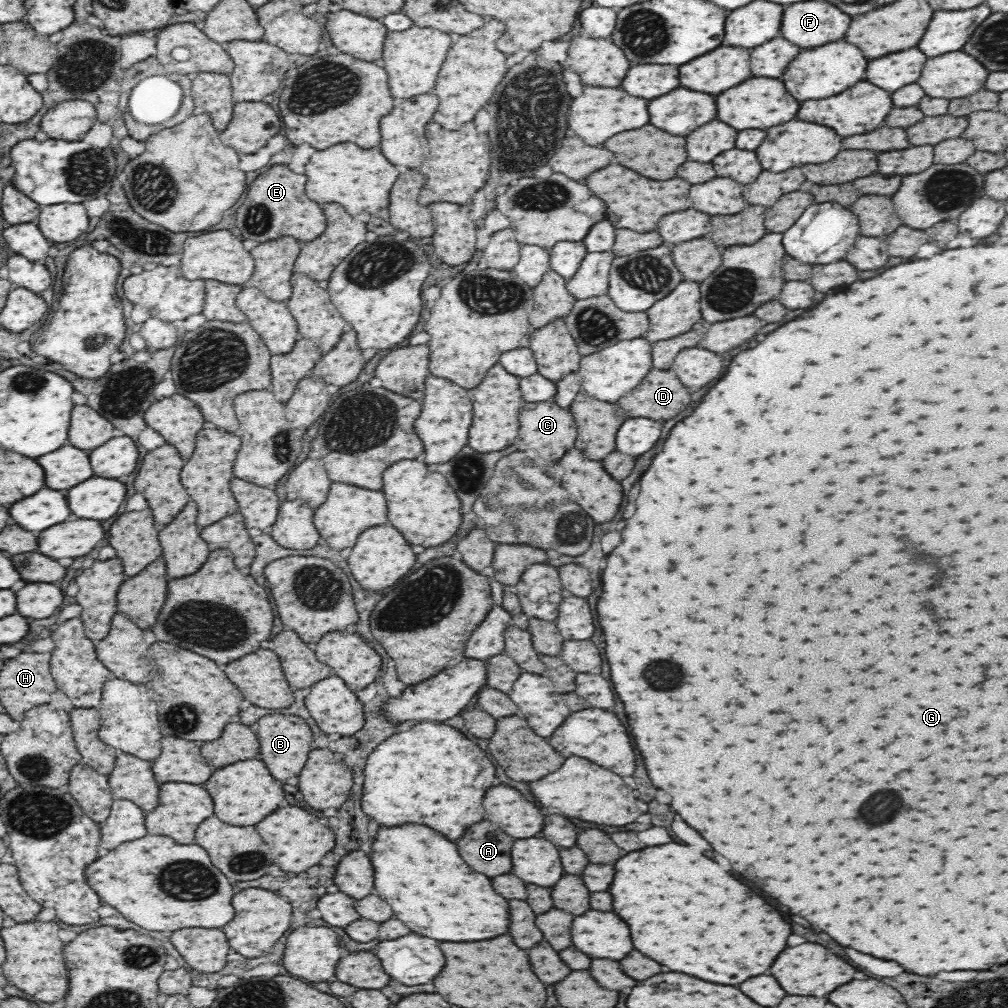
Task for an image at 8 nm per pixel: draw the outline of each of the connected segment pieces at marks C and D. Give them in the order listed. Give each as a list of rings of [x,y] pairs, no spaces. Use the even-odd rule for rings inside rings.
[[[554,402],[525,403],[519,410],[520,434],[514,440],[518,450],[546,450],[542,452],[548,460],[558,460],[564,456],[566,450],[570,450],[576,442],[576,424],[568,408],[560,408]]]
[[[650,370],[644,382],[620,398],[620,406],[630,418],[670,420],[690,404],[688,388],[672,370]]]

